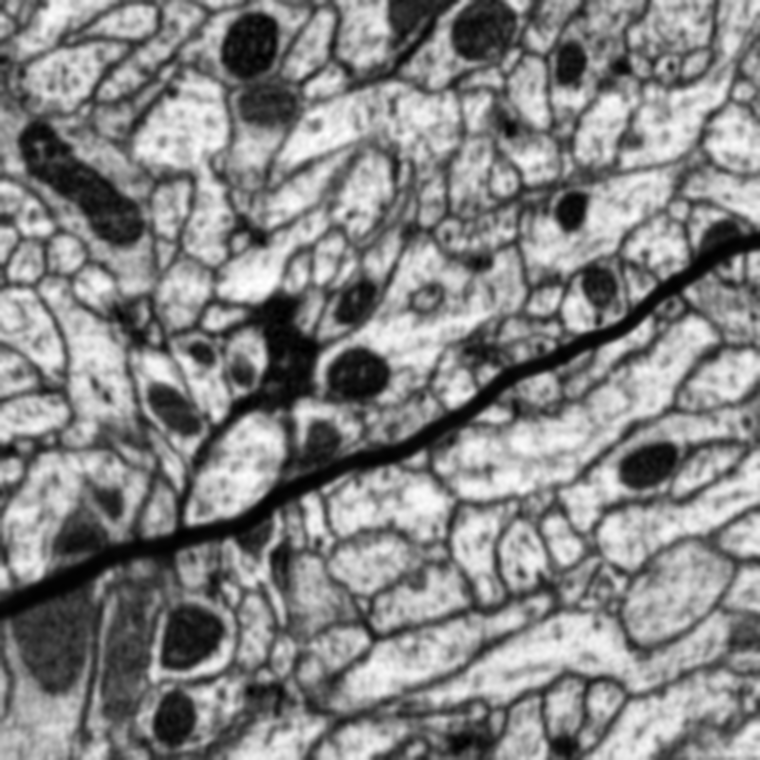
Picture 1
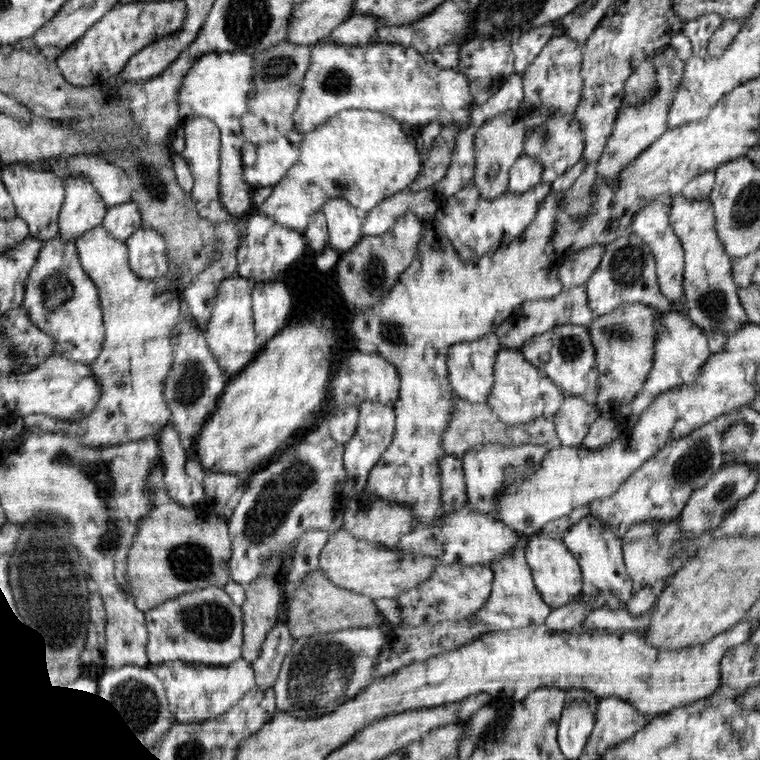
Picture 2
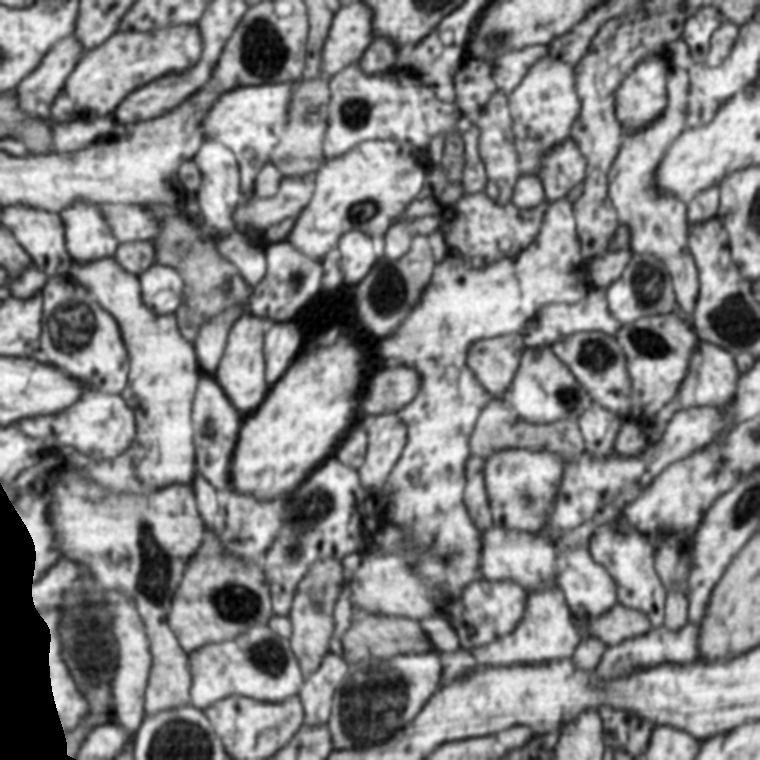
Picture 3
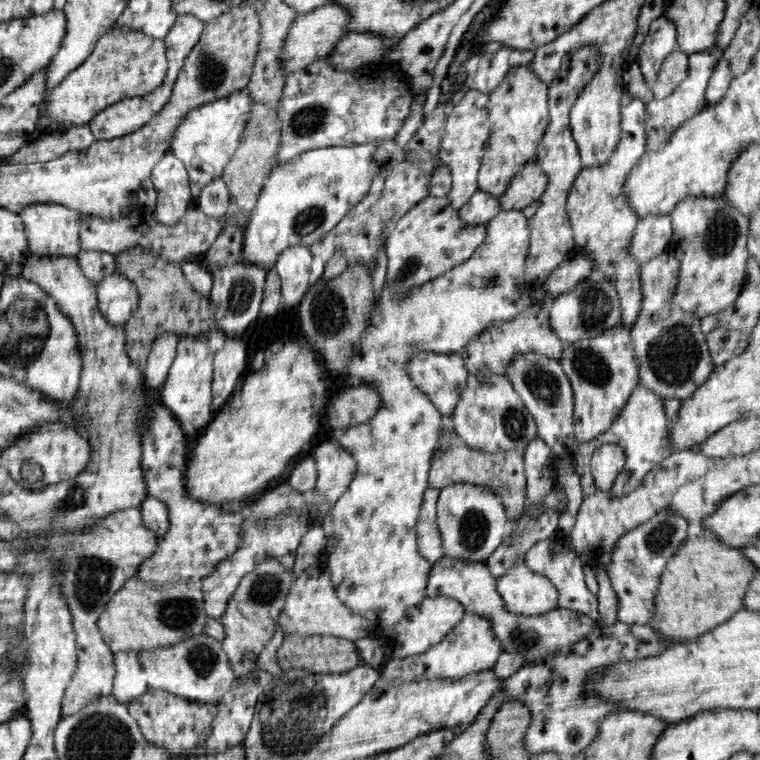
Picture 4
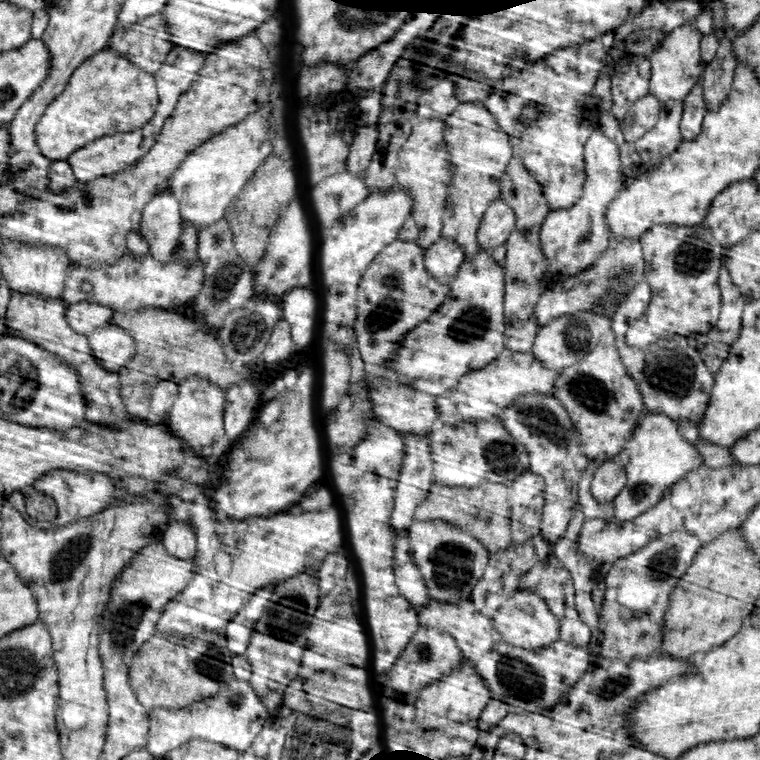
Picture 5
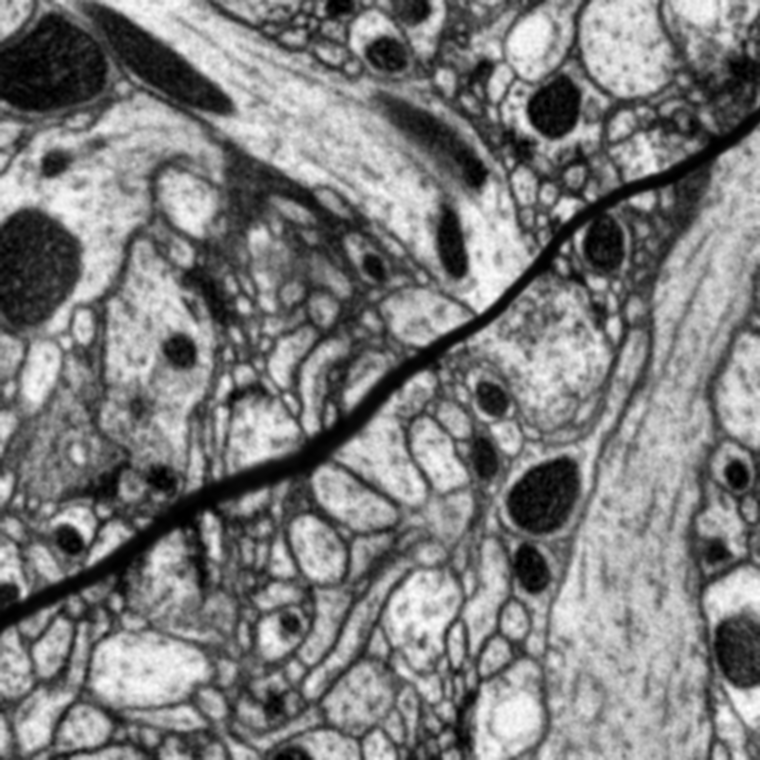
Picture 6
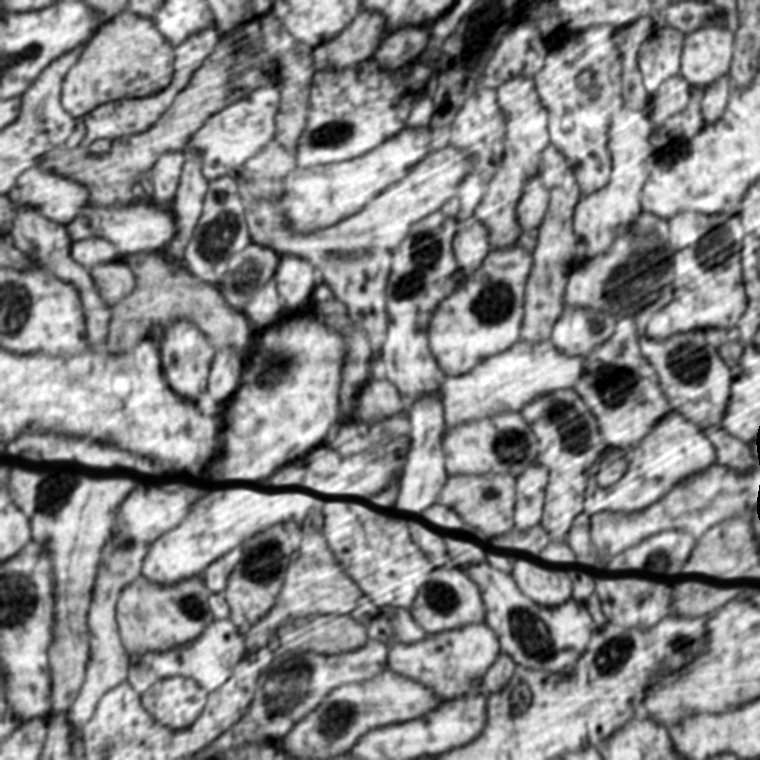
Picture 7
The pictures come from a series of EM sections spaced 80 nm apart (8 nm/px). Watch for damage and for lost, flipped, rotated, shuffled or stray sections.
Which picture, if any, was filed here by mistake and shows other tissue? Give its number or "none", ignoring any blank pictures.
6

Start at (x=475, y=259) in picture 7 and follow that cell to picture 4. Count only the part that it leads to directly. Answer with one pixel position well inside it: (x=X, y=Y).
(x=480, y=209)

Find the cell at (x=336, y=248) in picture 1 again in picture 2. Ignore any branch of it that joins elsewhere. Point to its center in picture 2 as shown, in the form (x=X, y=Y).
(x=341, y=220)

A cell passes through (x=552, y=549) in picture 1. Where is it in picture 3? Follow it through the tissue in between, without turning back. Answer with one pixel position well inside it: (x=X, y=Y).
(x=626, y=557)

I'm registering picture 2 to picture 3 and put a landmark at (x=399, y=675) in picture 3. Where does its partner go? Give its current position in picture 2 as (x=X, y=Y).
(x=347, y=650)

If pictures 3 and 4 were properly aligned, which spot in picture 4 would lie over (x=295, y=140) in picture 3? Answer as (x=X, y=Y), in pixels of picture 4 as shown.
(x=240, y=155)

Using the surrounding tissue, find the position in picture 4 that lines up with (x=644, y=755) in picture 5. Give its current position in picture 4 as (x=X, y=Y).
(x=658, y=719)

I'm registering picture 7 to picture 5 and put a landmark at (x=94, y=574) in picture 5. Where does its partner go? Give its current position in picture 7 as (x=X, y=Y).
(x=86, y=501)

